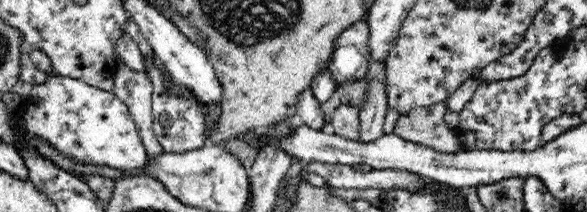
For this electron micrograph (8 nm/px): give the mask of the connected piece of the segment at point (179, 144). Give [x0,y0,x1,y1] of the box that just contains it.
[144,57,207,153]

